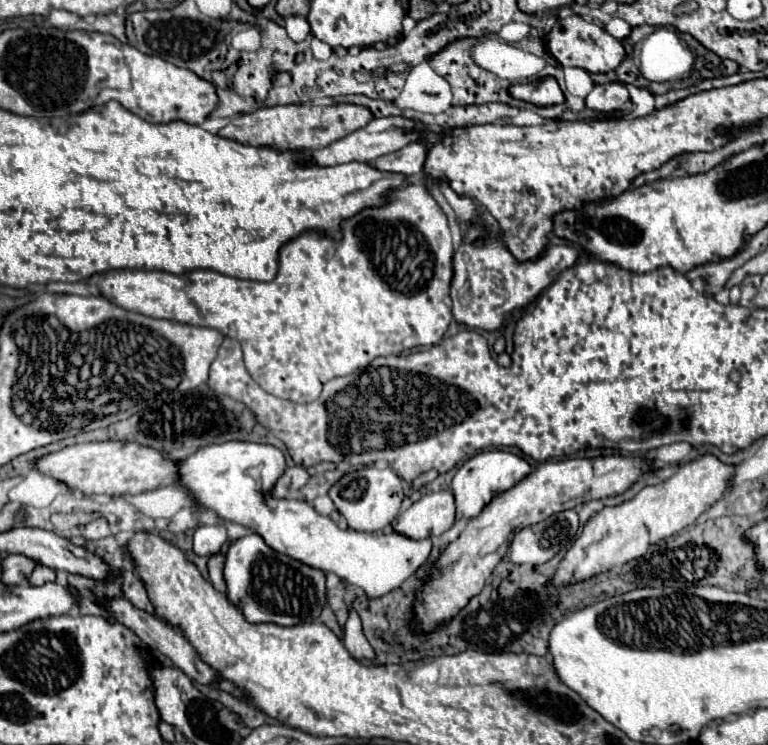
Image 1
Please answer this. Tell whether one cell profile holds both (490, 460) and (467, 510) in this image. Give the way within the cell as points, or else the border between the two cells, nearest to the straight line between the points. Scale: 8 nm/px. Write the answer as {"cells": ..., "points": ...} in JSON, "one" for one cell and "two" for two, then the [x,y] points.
{"cells":"one","points":[[472,484]]}

